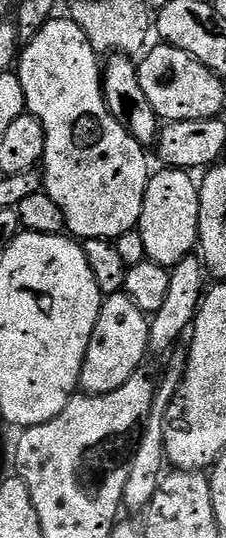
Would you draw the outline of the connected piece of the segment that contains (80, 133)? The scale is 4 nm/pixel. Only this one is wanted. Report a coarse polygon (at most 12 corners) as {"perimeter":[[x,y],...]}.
{"perimeter":[[70,17],[17,59],[41,183],[76,240],[139,226],[144,144]]}

